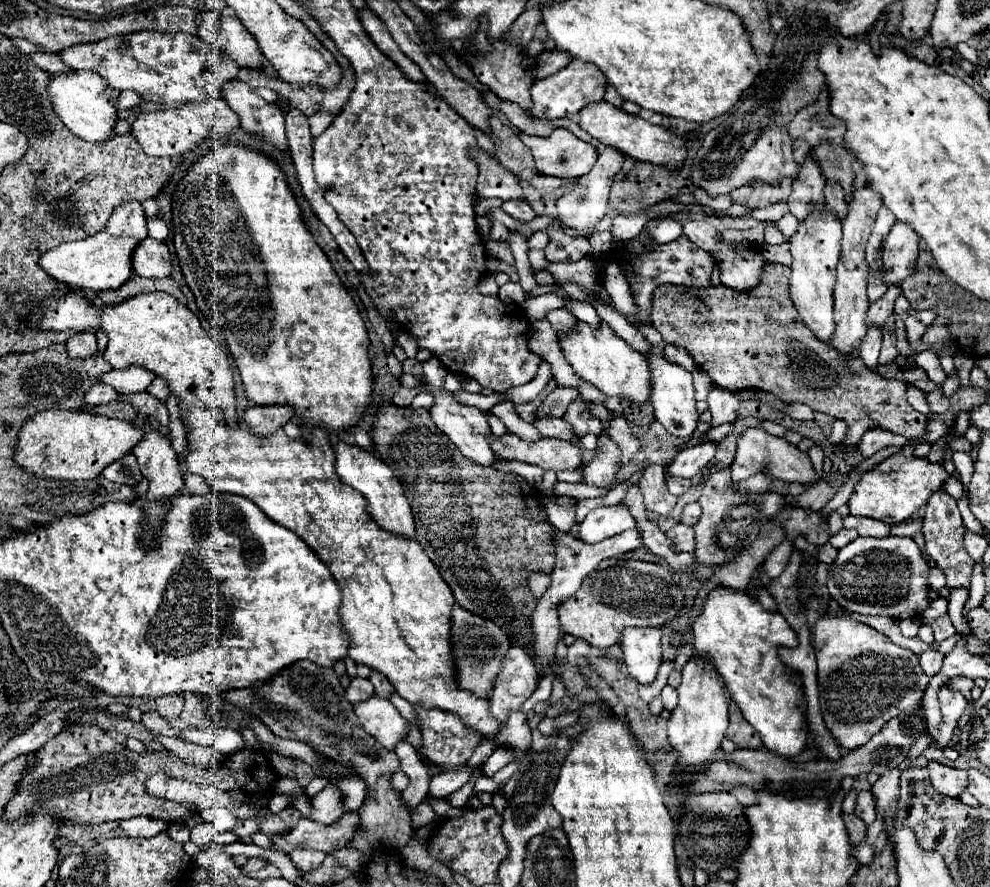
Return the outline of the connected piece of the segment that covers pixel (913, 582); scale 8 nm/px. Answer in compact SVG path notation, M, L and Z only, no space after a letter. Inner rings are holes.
M856 538L838 550L828 574L828 592L840 608L848 612L904 620L928 606L928 568L930 566L924 562L918 544L912 538Z

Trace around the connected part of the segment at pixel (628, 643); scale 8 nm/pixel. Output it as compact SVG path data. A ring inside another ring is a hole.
M630 628L622 632L624 662L634 680L650 684L662 664L662 630Z

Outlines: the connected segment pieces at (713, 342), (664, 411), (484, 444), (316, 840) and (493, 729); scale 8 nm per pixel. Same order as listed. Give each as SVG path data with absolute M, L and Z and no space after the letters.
M768 264L766 270L764 270L764 280L760 286L756 286L754 290L748 290L748 292L736 292L736 290L730 290L722 284L718 286L710 286L708 290L690 290L690 288L684 288L684 286L674 286L674 284L666 284L666 286L660 286L656 292L654 292L654 300L652 300L652 324L654 328L666 338L668 344L674 344L674 346L682 346L690 352L690 356L694 358L696 366L700 370L704 370L712 380L714 384L718 384L720 388L724 390L730 390L730 392L740 392L740 390L766 390L774 396L778 396L780 400L786 400L786 402L800 402L800 404L808 404L814 412L824 412L824 414L830 414L834 418L840 418L848 424L848 440L842 440L842 448L858 448L860 440L862 440L862 434L870 428L870 426L884 426L886 430L894 432L894 434L900 434L908 440L916 440L916 438L924 438L926 436L926 424L928 424L928 418L920 412L916 412L908 400L906 400L906 384L900 382L900 380L886 380L882 378L880 374L868 370L864 364L856 364L856 358L854 362L846 362L846 358L840 358L840 354L830 354L830 346L828 344L822 344L818 342L818 338L808 330L808 326L802 322L802 318L798 316L792 300L790 300L790 294L788 294L788 276L790 276L790 268L788 270L782 270L780 274L780 268L786 268L786 266L780 266L780 264Z
M652 346L652 352L648 356L648 366L652 372L652 392L650 400L654 406L654 418L672 434L678 438L690 438L698 426L698 410L694 400L694 386L692 386L692 374L684 370L682 366L670 364L662 350Z
M430 358L422 366L424 366L426 382L432 386L430 394L434 396L434 404L428 408L432 422L438 426L438 430L442 430L458 446L458 450L466 458L478 462L480 466L492 466L492 462L496 460L496 454L490 448L490 440L488 438L492 434L492 428L488 424L486 414L480 408L476 408L476 406L466 406L466 404L458 402L458 398L452 392L444 390L444 368L442 368L442 364L436 358Z
M350 814L346 822L338 820L334 826L318 826L308 818L300 818L298 826L290 830L286 836L272 836L272 842L286 854L296 848L312 848L322 852L334 852L336 848L344 848L352 838L360 824L360 814Z
M194 408L188 416L190 432L190 452L184 462L184 472L198 474L208 480L208 486L234 492L244 498L250 498L256 506L262 508L274 522L286 526L298 534L310 550L330 568L338 586L342 588L342 626L352 638L350 658L356 664L374 668L390 680L394 690L408 700L410 704L420 704L422 708L438 708L450 714L456 714L462 724L470 726L482 740L494 740L496 748L504 746L514 752L514 760L520 760L532 744L530 726L522 710L512 710L506 722L498 722L490 714L490 700L478 698L470 690L462 690L456 682L456 662L454 650L450 646L450 626L452 626L452 608L456 604L452 590L446 586L438 568L430 562L422 546L416 540L408 540L396 534L390 534L370 518L366 510L366 500L362 494L340 482L334 468L334 450L324 430L314 428L312 440L306 444L302 438L290 440L284 430L268 438L258 438L246 426L228 430L222 414L210 408Z

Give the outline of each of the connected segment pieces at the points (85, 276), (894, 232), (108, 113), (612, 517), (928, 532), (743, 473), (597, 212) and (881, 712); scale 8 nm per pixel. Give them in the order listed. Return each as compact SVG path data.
M126 202L126 206L118 206L118 210L114 210L114 214L110 216L110 222L106 224L106 230L102 230L102 234L96 234L96 236L90 236L90 238L78 240L78 242L64 242L64 244L48 250L40 258L40 266L58 282L80 288L80 290L116 290L124 282L128 282L128 278L132 276L132 254L144 238L148 238L148 228L146 228L142 204Z
M896 222L884 242L884 278L886 284L900 284L914 272L918 260L920 236L902 222Z
M76 70L68 74L52 74L48 92L52 96L56 114L62 118L62 122L66 122L66 126L78 138L88 142L108 142L116 134L116 124L120 120L116 100L120 92L112 90L102 76L84 70Z
M622 504L600 506L592 510L580 524L580 540L596 544L616 534L622 534L624 530L630 530L634 526L636 526L634 518L626 508L622 508Z
M944 490L932 494L928 504L926 504L924 518L922 518L922 536L926 540L926 552L928 552L930 560L946 576L948 590L952 590L952 588L970 590L974 560L966 554L966 548L962 546L962 534L964 534L964 524L962 524L962 516L960 516L960 510L956 506L956 500L950 494L946 494Z
M748 428L740 440L738 440L738 452L736 452L736 458L730 466L732 470L732 478L734 482L740 482L740 480L746 480L754 474L760 474L760 472L768 472L772 478L776 480L782 480L782 482L798 482L798 484L814 484L818 482L816 478L816 472L812 468L812 462L808 458L806 452L800 452L796 446L788 444L784 438L778 438L778 436L770 436L766 430L762 428Z
M606 146L602 148L602 152L598 154L598 160L594 164L594 168L578 178L574 184L574 188L570 192L566 192L558 202L558 220L570 228L592 228L592 224L596 224L598 220L604 218L606 214L606 204L608 204L608 194L610 194L610 186L614 182L614 176L622 170L622 164L626 160L626 154L622 154L618 148L614 146Z
M822 616L812 628L812 646L818 660L818 692L820 692L820 710L826 728L834 734L840 746L854 750L866 744L888 720L906 714L914 716L920 710L924 692L930 684L930 676L920 668L918 656L902 646L896 646L878 630L864 626L850 618Z

